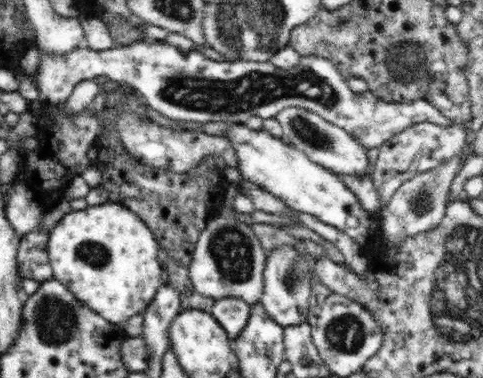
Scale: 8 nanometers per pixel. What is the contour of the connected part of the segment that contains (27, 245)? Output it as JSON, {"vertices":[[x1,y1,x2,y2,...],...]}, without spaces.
{"vertices":[[49,229,33,230,21,237,17,249,16,269,20,278,32,278,37,282,54,277,48,257]]}

